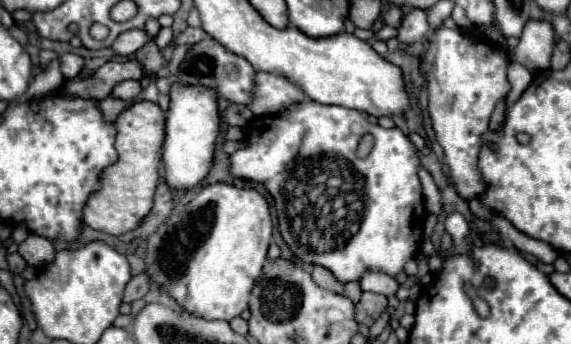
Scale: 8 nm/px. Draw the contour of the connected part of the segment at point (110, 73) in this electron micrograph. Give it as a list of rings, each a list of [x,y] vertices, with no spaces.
[[[132,59],[128,63],[108,61],[92,77],[80,77],[80,79],[66,81],[62,95],[100,101],[100,99],[110,95],[110,91],[116,83],[126,81],[126,79],[140,81],[142,77],[144,77],[144,67],[138,59]]]

